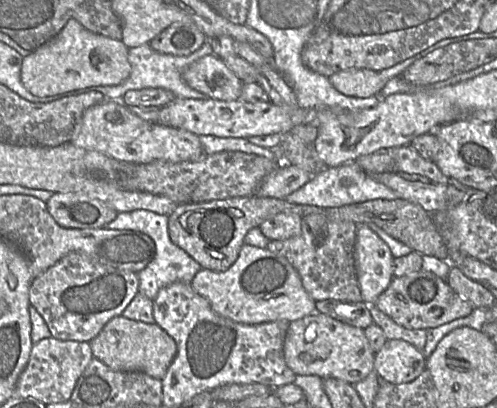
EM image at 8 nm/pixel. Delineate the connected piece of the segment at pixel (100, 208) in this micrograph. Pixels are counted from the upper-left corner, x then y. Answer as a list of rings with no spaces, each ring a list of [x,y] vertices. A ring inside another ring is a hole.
[[[55,192],[45,203],[54,220],[65,228],[105,228],[118,215],[104,202],[75,192]]]

